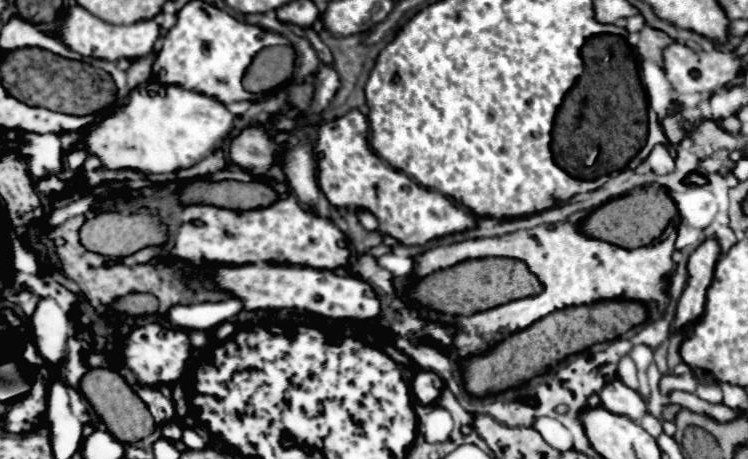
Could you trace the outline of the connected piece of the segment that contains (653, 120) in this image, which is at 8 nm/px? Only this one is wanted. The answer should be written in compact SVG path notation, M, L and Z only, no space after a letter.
M651 108L648 109L649 131L645 146L629 163L628 169L633 170L643 158L646 158L657 144L668 144L667 137L658 122L658 115Z

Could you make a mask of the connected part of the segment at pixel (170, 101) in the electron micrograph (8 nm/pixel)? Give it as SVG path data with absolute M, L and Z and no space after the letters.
M139 86L131 92L131 100L115 114L107 114L99 124L89 126L81 142L87 152L97 156L109 170L137 170L143 174L165 174L179 168L191 168L229 136L233 130L233 114L215 98L165 86L165 94L155 86Z

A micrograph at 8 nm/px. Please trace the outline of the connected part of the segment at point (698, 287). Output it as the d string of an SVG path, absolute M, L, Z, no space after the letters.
M715 238L705 240L691 252L687 262L687 284L683 288L677 306L677 318L675 318L677 328L693 324L703 314L705 294L713 280L713 268L719 256L721 256L721 248Z

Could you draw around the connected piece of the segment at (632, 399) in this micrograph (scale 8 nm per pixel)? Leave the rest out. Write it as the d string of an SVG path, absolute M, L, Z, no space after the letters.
M613 380L603 386L599 392L601 406L607 408L609 412L615 412L619 416L627 416L633 422L641 422L641 418L647 414L647 406L641 400L641 396L625 386L621 380Z

